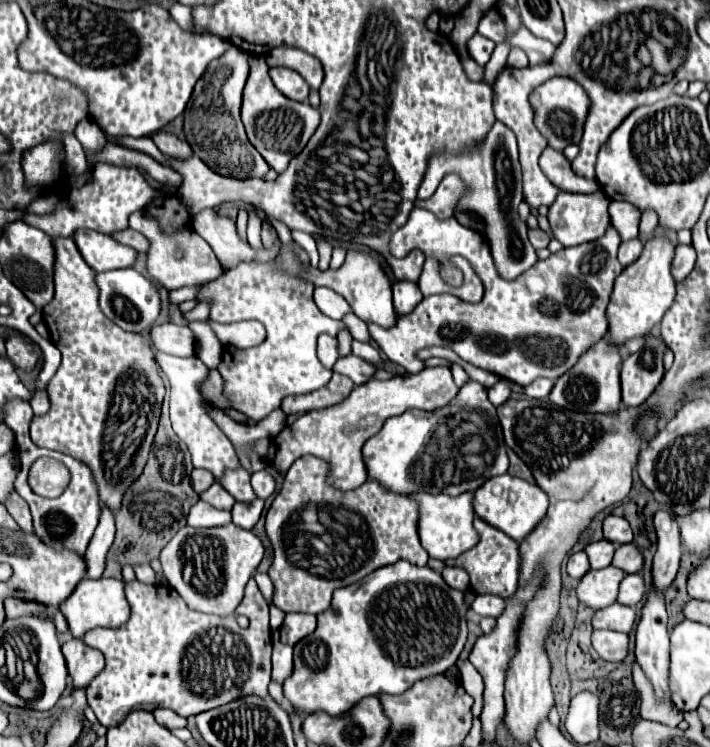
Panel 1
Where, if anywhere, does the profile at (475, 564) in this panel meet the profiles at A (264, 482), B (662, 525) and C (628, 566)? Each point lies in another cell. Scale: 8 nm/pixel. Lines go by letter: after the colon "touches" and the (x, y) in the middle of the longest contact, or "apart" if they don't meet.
A: apart
B: apart
C: apart

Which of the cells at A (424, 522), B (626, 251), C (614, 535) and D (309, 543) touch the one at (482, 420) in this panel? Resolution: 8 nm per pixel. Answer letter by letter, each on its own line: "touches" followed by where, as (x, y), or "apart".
A: touches (441, 492)
B: apart
C: apart
D: touches (387, 489)

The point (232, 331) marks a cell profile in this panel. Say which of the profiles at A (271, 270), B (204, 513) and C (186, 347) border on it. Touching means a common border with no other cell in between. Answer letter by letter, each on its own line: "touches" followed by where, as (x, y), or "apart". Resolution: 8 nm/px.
A: touches (244, 320)
B: apart
C: apart

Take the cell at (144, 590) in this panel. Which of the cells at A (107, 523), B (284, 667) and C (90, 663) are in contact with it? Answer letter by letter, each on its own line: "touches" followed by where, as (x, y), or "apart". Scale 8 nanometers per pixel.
A: apart
B: touches (270, 661)
C: touches (101, 653)

